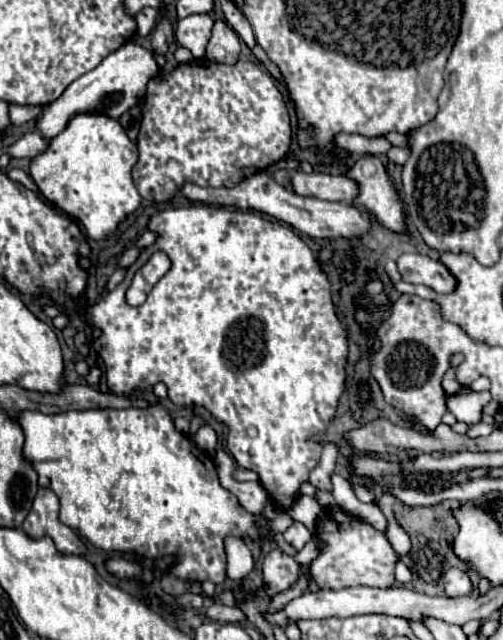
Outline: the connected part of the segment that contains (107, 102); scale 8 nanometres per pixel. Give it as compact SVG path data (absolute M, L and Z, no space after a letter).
M127 42L125 46L111 52L97 68L89 70L75 82L67 86L67 90L57 98L55 102L43 106L43 112L37 118L37 130L45 140L55 138L65 126L69 124L69 118L87 112L87 114L105 114L109 118L119 118L123 112L127 112L131 106L143 100L147 82L153 74L157 74L159 66L153 58L153 54L133 42Z

